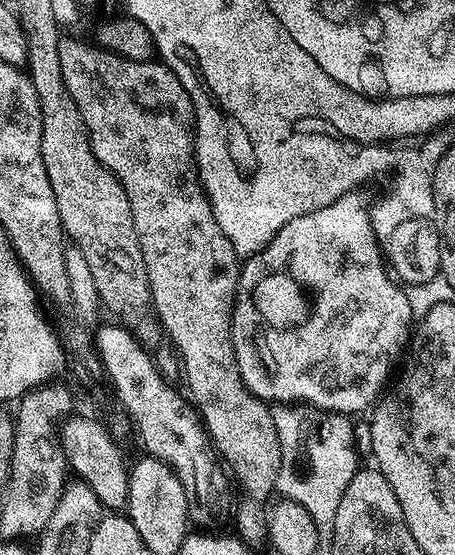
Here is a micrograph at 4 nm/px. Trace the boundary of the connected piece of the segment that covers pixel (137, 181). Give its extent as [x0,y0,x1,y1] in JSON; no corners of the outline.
[59,35,281,501]

